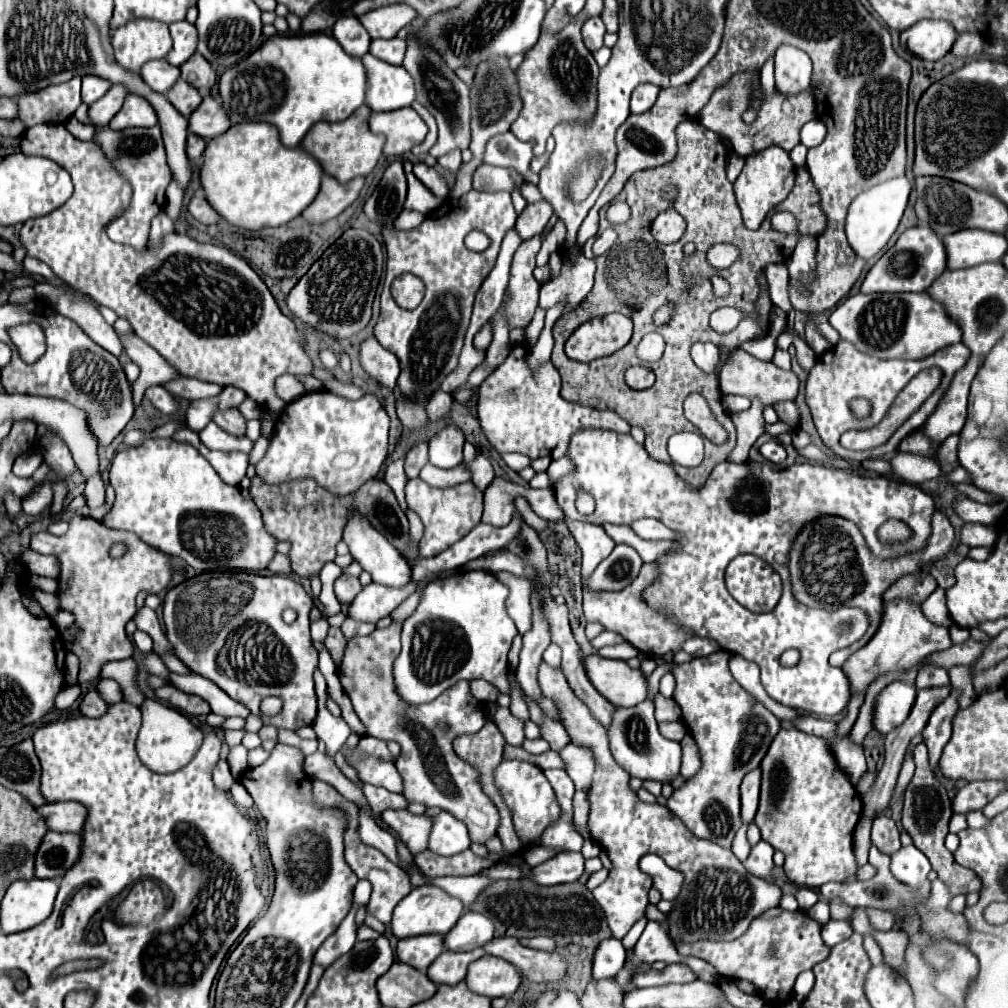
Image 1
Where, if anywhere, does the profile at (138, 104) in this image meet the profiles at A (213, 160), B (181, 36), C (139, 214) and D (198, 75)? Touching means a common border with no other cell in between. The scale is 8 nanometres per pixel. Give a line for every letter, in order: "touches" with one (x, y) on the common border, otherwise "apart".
A: apart
B: apart
C: touches (131, 127)
D: apart

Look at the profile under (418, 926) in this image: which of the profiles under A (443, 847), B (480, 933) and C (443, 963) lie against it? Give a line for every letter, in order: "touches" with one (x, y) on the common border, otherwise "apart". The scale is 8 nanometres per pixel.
A: apart
B: touches (454, 924)
C: apart

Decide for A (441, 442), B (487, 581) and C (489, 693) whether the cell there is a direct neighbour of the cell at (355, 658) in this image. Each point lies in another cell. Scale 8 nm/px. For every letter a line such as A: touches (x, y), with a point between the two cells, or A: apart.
A: apart
B: touches (394, 682)
C: touches (473, 695)

